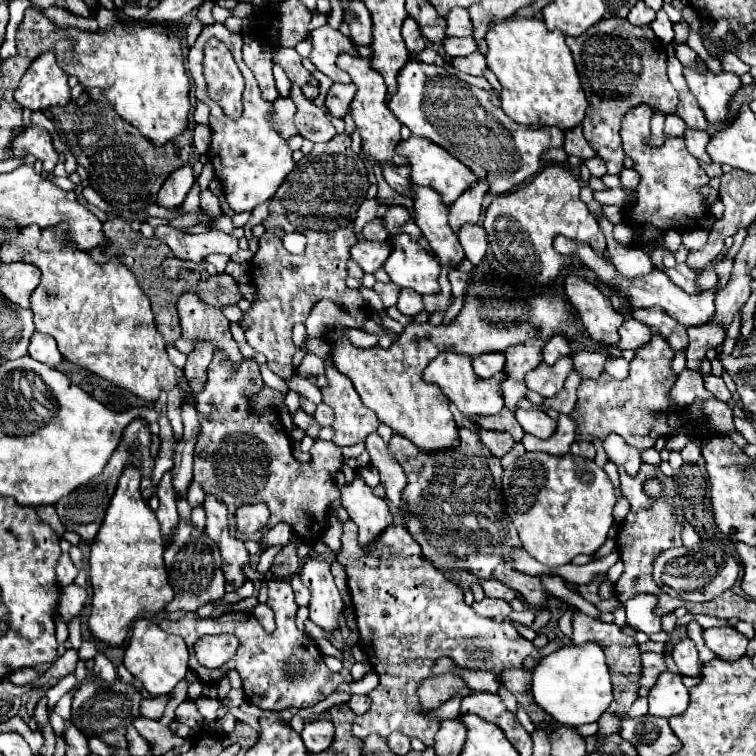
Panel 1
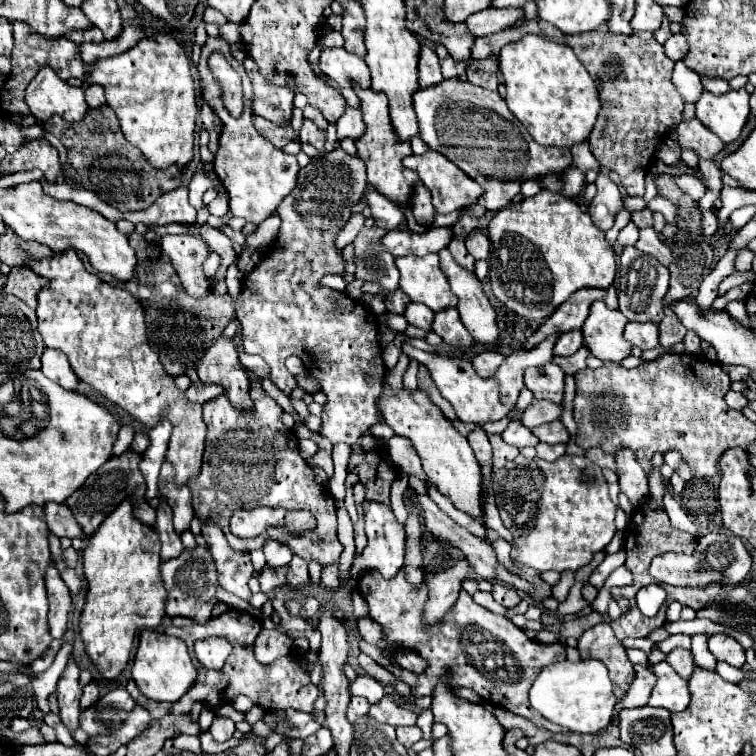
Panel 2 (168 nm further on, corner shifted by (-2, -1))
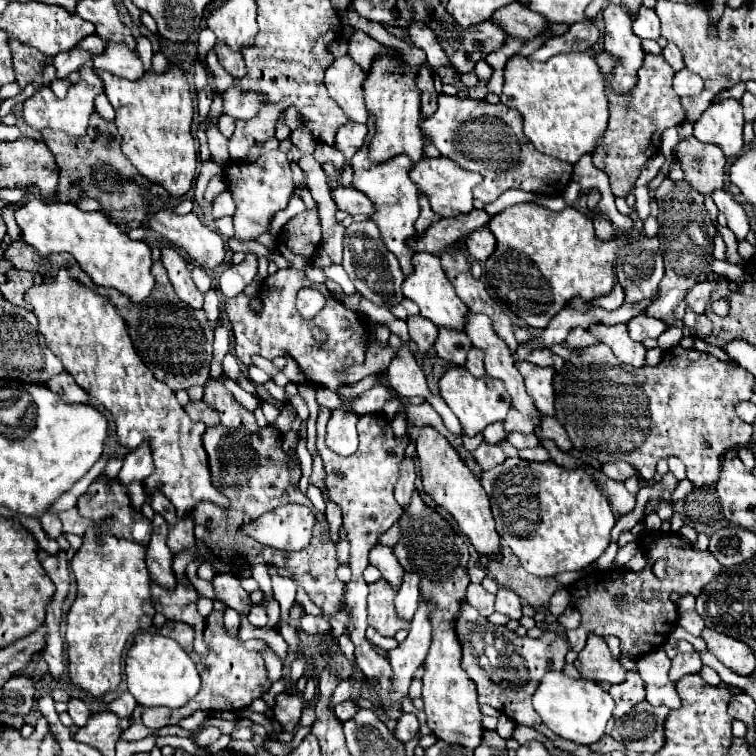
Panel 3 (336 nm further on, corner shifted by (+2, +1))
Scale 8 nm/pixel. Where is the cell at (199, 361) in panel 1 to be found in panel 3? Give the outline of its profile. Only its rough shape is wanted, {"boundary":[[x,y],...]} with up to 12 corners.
{"boundary":[[189,400],[185,412],[191,420],[213,426],[217,410],[205,400]]}

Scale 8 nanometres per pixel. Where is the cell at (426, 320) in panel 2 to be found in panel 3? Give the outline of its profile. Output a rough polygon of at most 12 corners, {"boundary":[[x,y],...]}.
{"boundary":[[409,316],[407,326],[419,352],[437,338],[437,326],[423,316]]}

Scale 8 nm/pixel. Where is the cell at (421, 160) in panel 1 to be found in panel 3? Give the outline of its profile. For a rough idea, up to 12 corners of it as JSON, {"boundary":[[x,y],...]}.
{"boundary":[[421,158],[409,178],[441,218],[473,210],[477,172]]}

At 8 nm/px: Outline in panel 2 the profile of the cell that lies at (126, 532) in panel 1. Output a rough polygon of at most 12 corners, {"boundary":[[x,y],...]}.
{"boundary":[[123,500],[83,550],[79,636],[103,680],[165,618],[157,532]]}

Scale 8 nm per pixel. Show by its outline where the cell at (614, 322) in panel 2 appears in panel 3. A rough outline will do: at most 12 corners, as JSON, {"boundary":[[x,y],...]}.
{"boundary":[[591,324],[587,332],[607,344],[621,362],[645,364],[643,344],[629,338],[625,324]]}

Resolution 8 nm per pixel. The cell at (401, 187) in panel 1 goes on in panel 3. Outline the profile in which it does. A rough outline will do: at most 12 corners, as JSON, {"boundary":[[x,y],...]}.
{"boundary":[[419,196],[419,214],[415,230],[421,234],[439,216],[431,210],[429,198]]}

